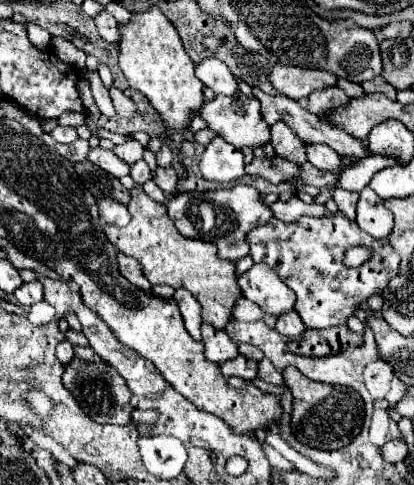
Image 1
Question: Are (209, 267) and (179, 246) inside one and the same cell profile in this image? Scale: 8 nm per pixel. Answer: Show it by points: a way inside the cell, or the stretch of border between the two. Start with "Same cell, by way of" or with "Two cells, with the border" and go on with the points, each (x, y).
Same cell, by way of (190, 262)

